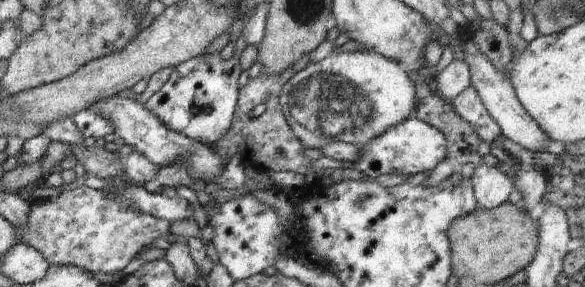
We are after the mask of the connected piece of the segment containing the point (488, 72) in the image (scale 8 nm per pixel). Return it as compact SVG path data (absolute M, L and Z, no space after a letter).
M471 38L463 41L461 50L464 53L464 62L468 65L472 74L471 85L476 89L482 104L486 107L488 113L492 115L502 134L520 147L528 149L528 151L544 152L544 147L546 147L549 139L548 135L538 127L536 121L524 110L524 107L517 99L511 80L506 77L505 72L498 71L488 61L488 58L479 52L478 45L474 44Z

